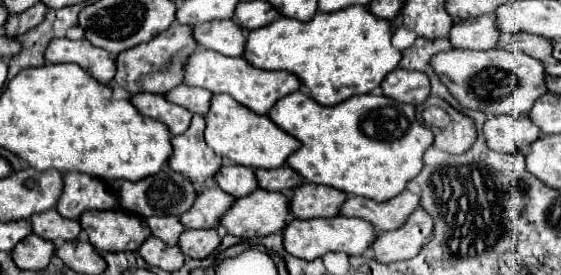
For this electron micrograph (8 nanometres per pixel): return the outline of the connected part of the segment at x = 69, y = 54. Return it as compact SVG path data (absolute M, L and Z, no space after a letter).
M53 39L45 51L45 59L47 63L77 63L101 83L109 83L117 73L115 59L85 39Z

